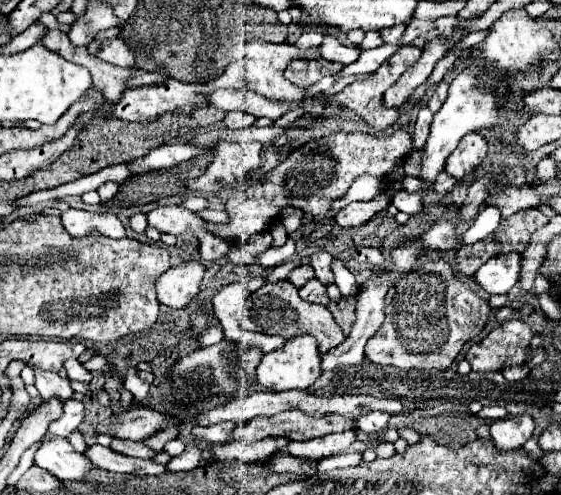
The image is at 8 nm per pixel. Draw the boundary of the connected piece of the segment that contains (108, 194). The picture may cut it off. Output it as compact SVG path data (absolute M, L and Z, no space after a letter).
M107 181L107 183L103 183L103 185L97 189L97 193L99 193L101 201L105 203L105 201L109 201L109 199L119 191L119 187L121 187L121 183L117 183L117 181Z

